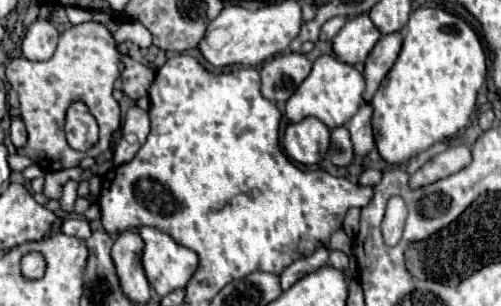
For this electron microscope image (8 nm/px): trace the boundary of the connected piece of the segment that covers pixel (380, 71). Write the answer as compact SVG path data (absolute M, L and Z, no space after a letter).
M391 33L389 37L381 37L373 51L369 53L363 69L363 77L367 81L367 89L363 93L363 101L369 103L375 95L381 79L387 75L387 71L393 67L397 55L401 51L401 33Z

